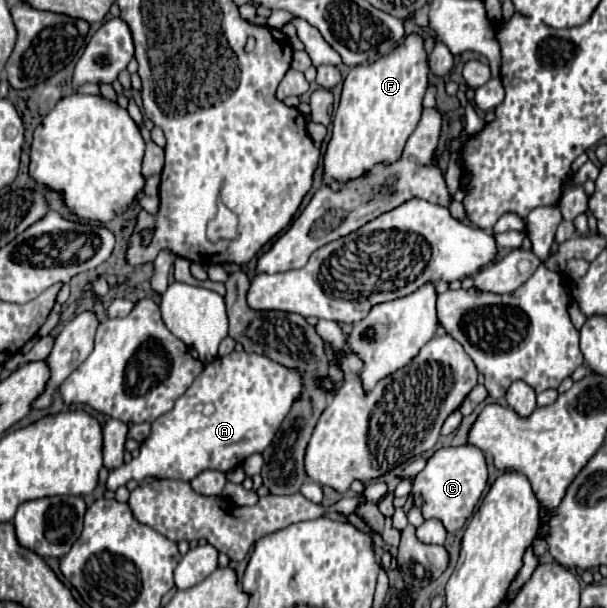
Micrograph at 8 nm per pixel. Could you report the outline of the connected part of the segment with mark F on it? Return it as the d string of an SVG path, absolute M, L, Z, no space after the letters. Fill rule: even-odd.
M408 35L400 47L376 59L372 65L352 67L344 79L340 105L332 119L332 137L324 153L324 179L338 181L344 185L350 179L358 179L360 175L364 175L364 171L370 171L378 163L388 165L400 159L406 139L412 135L412 131L420 121L426 87L428 87L428 57L420 35Z

